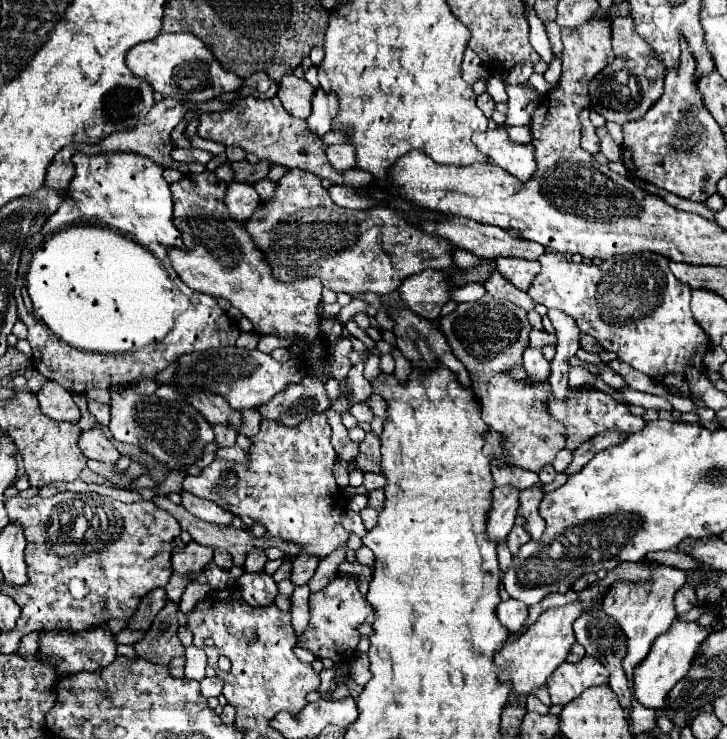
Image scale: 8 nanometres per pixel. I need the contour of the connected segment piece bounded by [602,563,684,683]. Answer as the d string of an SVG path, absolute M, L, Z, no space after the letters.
M654 563L654 567L656 567L656 579L652 583L616 583L616 587L612 587L612 591L608 591L608 595L604 597L604 603L602 603L602 611L606 615L614 617L626 635L628 651L622 661L622 667L628 677L628 683L634 683L634 669L648 655L654 639L658 635L662 635L664 631L668 631L670 623L676 619L672 599L674 599L674 593L678 591L678 587L684 585L684 571L666 567L666 565L656 565L656 563Z

